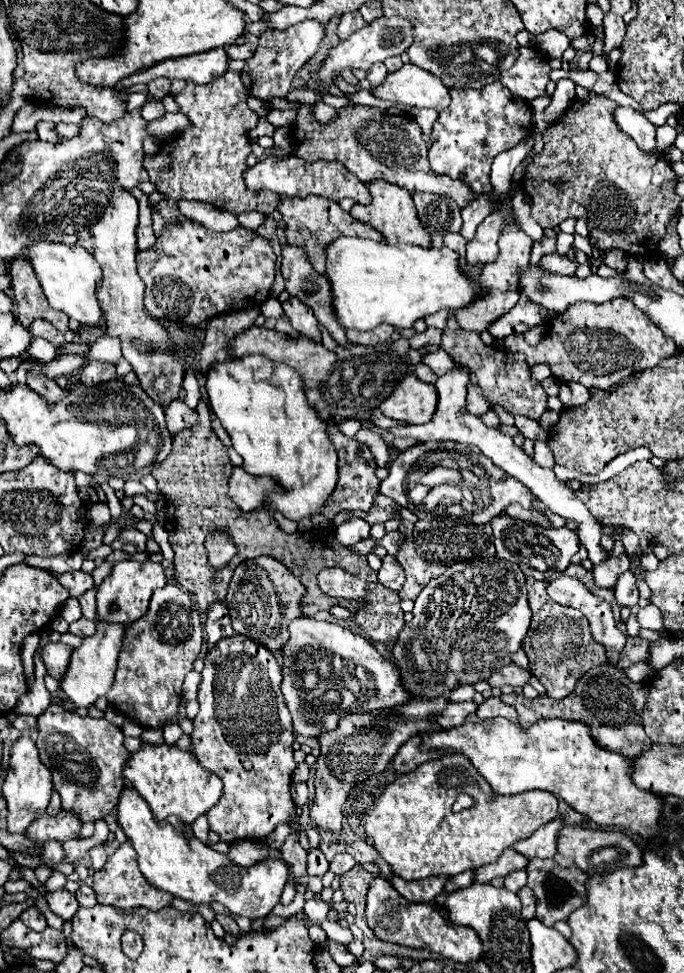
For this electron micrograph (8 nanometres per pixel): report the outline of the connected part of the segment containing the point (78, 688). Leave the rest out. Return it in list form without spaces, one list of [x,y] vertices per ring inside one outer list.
[[[97,621],[97,633],[85,637],[83,645],[73,651],[69,669],[61,681],[61,689],[65,691],[65,695],[71,699],[75,707],[89,707],[99,697],[107,695],[107,691],[113,685],[113,675],[117,669],[117,657],[123,645],[123,635],[125,635],[125,625]]]

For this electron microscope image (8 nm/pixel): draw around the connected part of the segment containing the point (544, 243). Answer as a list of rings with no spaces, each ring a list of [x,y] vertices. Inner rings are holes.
[[[544,237],[543,240],[539,242],[534,242],[530,263],[531,264],[538,264],[543,255],[554,253],[556,249],[556,238],[548,238]],[[548,239],[548,240],[547,240]]]

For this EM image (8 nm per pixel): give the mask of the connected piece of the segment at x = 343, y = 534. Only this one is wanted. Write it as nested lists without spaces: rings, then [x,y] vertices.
[[[353,517],[335,529],[335,537],[341,545],[353,545],[357,541],[363,541],[369,537],[369,523]]]

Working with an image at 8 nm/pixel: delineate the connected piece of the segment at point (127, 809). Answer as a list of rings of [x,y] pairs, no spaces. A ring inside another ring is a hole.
[[[123,787],[119,795],[117,821],[137,851],[141,873],[153,887],[191,903],[209,905],[211,901],[219,901],[233,915],[247,917],[251,921],[265,917],[279,903],[289,875],[285,859],[263,859],[251,867],[239,867],[229,861],[227,855],[221,855],[201,843],[191,833],[191,825],[183,825],[177,817],[167,817],[167,821],[161,823],[155,821],[147,801],[143,801],[133,787]]]

